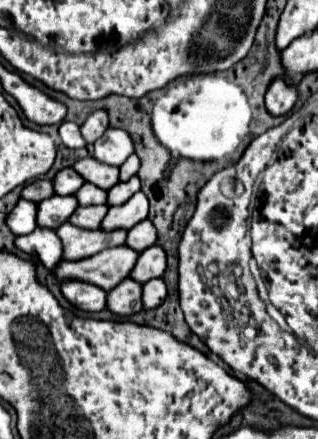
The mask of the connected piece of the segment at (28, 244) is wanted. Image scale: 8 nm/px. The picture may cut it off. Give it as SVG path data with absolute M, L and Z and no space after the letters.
M36 228L26 236L18 236L16 246L26 254L36 256L50 270L62 262L62 240L58 240L56 230L52 228Z

